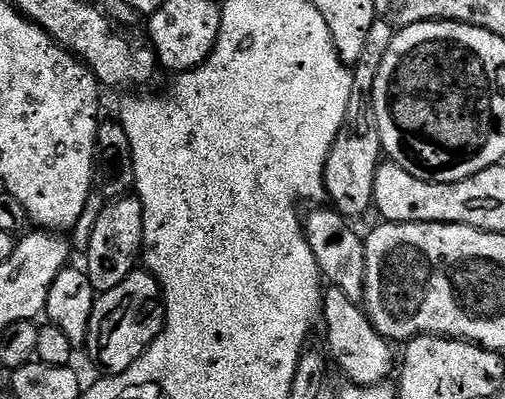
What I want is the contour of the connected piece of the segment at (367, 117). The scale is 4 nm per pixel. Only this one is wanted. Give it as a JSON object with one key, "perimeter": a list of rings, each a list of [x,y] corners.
{"perimeter":[[[375,20],[372,24],[368,40],[364,44],[364,56],[360,56],[357,66],[352,70],[354,87],[348,112],[326,165],[326,195],[329,201],[334,201],[331,202],[333,209],[348,220],[355,220],[354,218],[360,217],[361,214],[371,213],[374,205],[376,172],[384,161],[380,124],[376,120],[374,107],[376,76],[380,76],[380,64],[384,64],[384,56],[388,56],[388,48],[392,48],[395,33],[396,27],[392,22]]]}

